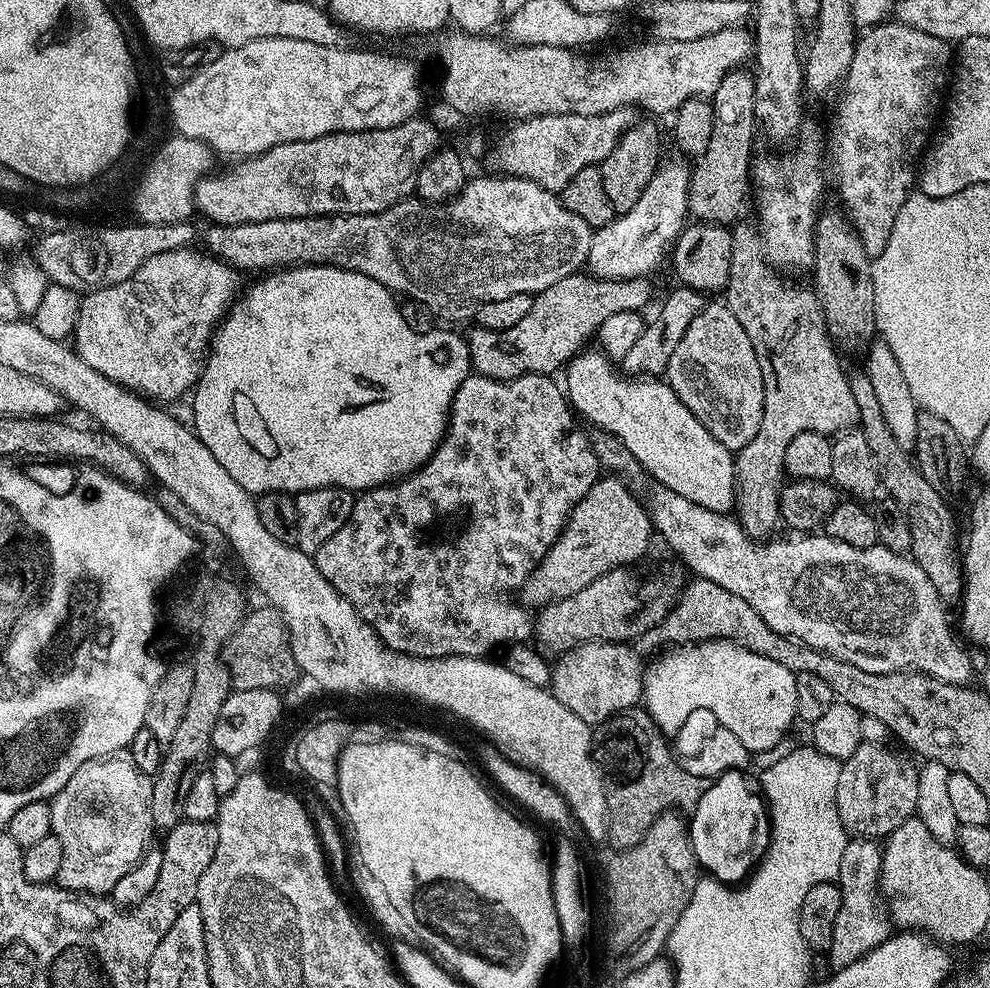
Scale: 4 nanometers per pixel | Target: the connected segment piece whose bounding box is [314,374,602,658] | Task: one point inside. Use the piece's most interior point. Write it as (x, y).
(426, 561)

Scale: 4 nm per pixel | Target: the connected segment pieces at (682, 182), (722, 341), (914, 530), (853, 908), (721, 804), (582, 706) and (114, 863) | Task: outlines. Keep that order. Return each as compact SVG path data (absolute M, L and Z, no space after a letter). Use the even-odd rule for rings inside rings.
M672 164L669 168L661 167L652 175L642 198L638 198L638 202L629 212L617 215L616 219L611 220L606 226L595 229L592 234L592 245L587 263L591 275L601 280L628 280L652 274L652 271L659 266L660 259L663 256L665 259L670 242L675 241L686 227L686 221L690 216L688 211L689 179L690 172L687 167L684 169L680 164Z
M709 303L695 313L686 334L682 334L682 340L670 355L666 383L722 446L739 450L758 434L764 409L762 366L758 366L750 334L742 330L742 322L734 318L727 303Z
M852 374L848 378L850 394L854 394L854 403L860 411L858 431L866 438L870 454L874 454L883 491L895 500L902 514L910 522L911 559L915 560L918 566L922 566L922 570L926 570L926 578L934 582L934 590L938 590L941 600L959 601L964 590L964 565L961 549L956 549L956 520L948 509L949 501L941 492L934 490L930 482L926 482L909 449L898 446L898 438L894 438L890 425L886 423L886 417L882 415L882 406L878 402L874 385L866 374L859 375Z
M852 838L848 841L846 850L842 854L842 866L838 877L841 909L838 910L837 920L833 924L832 944L826 949L828 964L836 960L836 964L850 966L848 960L852 963L858 962L890 935L889 921L883 915L876 916L881 855L882 848L877 841L867 838Z
M736 769L717 777L705 789L689 821L697 863L727 884L741 883L767 852L771 840L770 816L765 801L752 792L744 775L743 771Z
M589 640L569 649L551 669L552 695L590 726L603 725L615 717L615 712L639 705L644 695L644 673L639 658L628 648L627 643Z
M101 758L78 766L78 770L74 770L74 778L70 778L70 782L66 782L66 786L62 786L60 793L50 801L52 835L58 838L58 842L62 842L62 870L58 870L55 883L77 894L111 893L112 888L118 886L119 880L136 867L136 863L151 845L148 844L154 833L151 797L152 777L138 770L130 758Z

